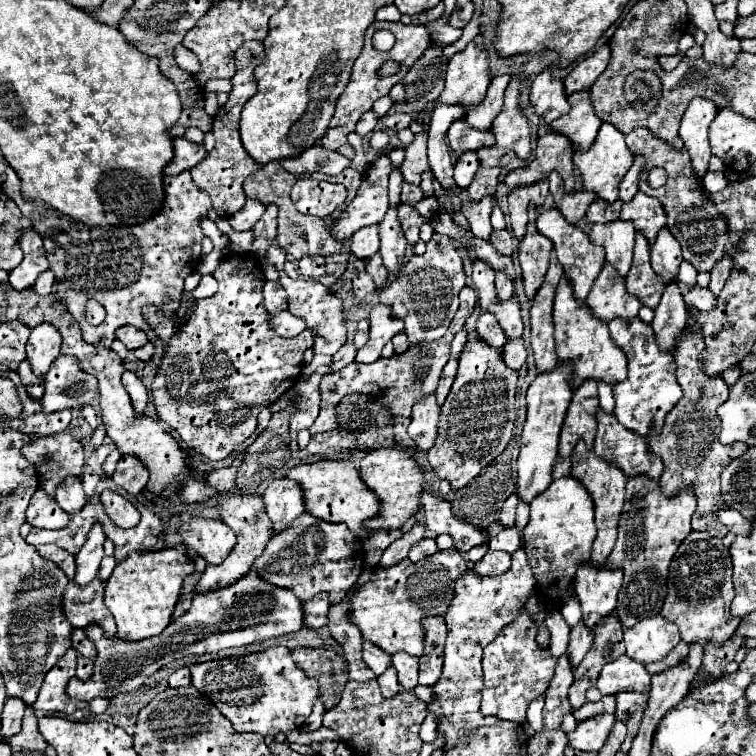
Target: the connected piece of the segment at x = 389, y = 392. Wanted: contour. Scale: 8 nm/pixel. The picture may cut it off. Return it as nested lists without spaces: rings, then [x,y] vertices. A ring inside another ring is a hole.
[[[464,287],[460,291],[460,307],[448,327],[448,333],[434,341],[434,343],[424,343],[424,345],[412,345],[408,351],[394,355],[390,359],[376,359],[376,363],[350,363],[344,369],[330,373],[326,377],[322,377],[320,383],[320,395],[322,395],[322,407],[320,407],[320,415],[316,417],[316,421],[310,427],[310,433],[324,433],[330,429],[336,429],[336,411],[334,407],[338,405],[338,401],[348,395],[348,393],[366,393],[370,397],[376,397],[378,401],[386,403],[386,407],[400,417],[410,417],[410,409],[412,403],[428,393],[436,391],[442,367],[446,365],[446,361],[450,359],[450,341],[452,337],[464,327],[466,317],[472,313],[474,305],[478,303],[476,299],[476,291],[470,287]]]

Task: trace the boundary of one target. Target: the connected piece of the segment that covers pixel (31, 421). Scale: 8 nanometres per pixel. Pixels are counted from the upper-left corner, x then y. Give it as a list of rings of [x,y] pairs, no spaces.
[[[6,371],[6,377],[10,377],[10,379],[16,383],[20,401],[22,401],[22,405],[24,405],[24,413],[22,413],[22,417],[20,417],[20,429],[18,429],[18,431],[24,431],[24,433],[28,433],[28,435],[36,433],[36,435],[48,437],[48,435],[62,433],[62,431],[70,425],[70,419],[72,419],[72,413],[70,413],[70,411],[44,413],[40,401],[38,401],[38,399],[32,399],[32,397],[26,393],[26,387],[24,387],[22,383],[18,383],[20,377],[16,375],[16,371]]]

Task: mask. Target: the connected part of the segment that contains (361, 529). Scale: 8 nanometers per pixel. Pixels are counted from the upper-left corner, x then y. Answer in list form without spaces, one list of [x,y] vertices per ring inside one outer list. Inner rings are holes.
[[[322,459],[308,465],[298,465],[290,469],[288,477],[302,483],[304,499],[306,499],[306,511],[332,523],[346,523],[348,529],[358,537],[366,539],[372,531],[364,527],[364,523],[380,513],[380,499],[374,495],[372,489],[366,487],[366,483],[360,479],[358,469],[352,461],[336,461],[336,459]]]

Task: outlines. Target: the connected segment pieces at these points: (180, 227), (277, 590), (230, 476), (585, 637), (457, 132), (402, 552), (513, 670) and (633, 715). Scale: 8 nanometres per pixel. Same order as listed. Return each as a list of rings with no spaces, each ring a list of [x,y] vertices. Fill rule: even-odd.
[[[6,167],[4,175],[4,193],[20,207],[22,215],[32,221],[32,227],[38,233],[44,233],[50,271],[56,275],[58,299],[80,323],[84,341],[110,347],[116,327],[134,325],[146,331],[149,341],[154,343],[156,335],[142,315],[142,305],[158,305],[168,317],[178,311],[184,279],[196,271],[200,261],[200,245],[204,239],[200,221],[212,207],[210,195],[192,181],[190,171],[182,171],[178,177],[164,177],[166,203],[156,219],[148,219],[148,223],[140,223],[136,227],[116,225],[94,227],[92,231],[78,223],[70,225],[70,217],[58,215],[52,207],[24,201],[20,195],[20,177],[14,169]],[[88,299],[96,299],[106,309],[106,321],[98,327],[92,327],[82,319]]]
[[[250,569],[246,575],[242,575],[236,583],[228,587],[196,593],[192,599],[192,607],[178,621],[172,621],[160,635],[152,639],[148,637],[136,643],[116,639],[116,643],[112,643],[108,637],[104,637],[100,627],[84,627],[84,633],[94,641],[98,649],[96,671],[90,681],[78,681],[76,677],[72,677],[66,691],[70,699],[78,701],[90,701],[94,697],[134,691],[142,687],[146,677],[150,677],[156,669],[166,667],[168,663],[182,659],[190,653],[202,655],[226,647],[244,647],[254,641],[272,639],[284,633],[296,633],[300,629],[304,629],[304,609],[302,601],[296,599],[294,591],[286,587],[274,587],[266,579],[260,579],[254,569]]]
[[[244,453],[238,455],[230,467],[224,467],[224,469],[214,469],[208,477],[208,483],[212,483],[212,487],[220,487],[224,493],[228,491],[234,491],[236,489],[236,475],[238,475],[238,469],[240,465],[244,463]]]
[[[578,623],[576,627],[570,629],[570,643],[568,643],[568,653],[570,653],[570,663],[572,667],[576,667],[584,655],[588,653],[588,649],[592,647],[592,639],[594,633],[592,629],[588,629],[584,623]]]
[[[456,119],[450,129],[448,129],[448,143],[452,147],[452,151],[456,155],[472,149],[472,151],[478,151],[480,147],[488,147],[488,145],[494,145],[494,133],[488,129],[488,131],[478,131],[478,129],[472,129],[468,127],[466,119]]]
[[[416,523],[408,533],[404,533],[398,541],[394,541],[388,549],[384,549],[384,553],[380,557],[380,567],[392,567],[392,565],[400,563],[402,559],[406,559],[412,545],[416,545],[420,539],[424,539],[424,535],[426,535],[424,523]]]
[[[522,607],[518,611],[518,617],[510,625],[502,627],[496,639],[484,647],[484,687],[480,705],[482,715],[494,715],[498,719],[524,723],[526,707],[530,705],[530,701],[542,697],[548,689],[558,659],[550,653],[550,649],[536,643],[536,633],[538,623],[530,617],[526,607]]]
[[[620,691],[616,693],[616,719],[622,721],[628,727],[628,735],[620,747],[622,753],[630,751],[630,745],[640,729],[640,721],[644,715],[644,709],[648,705],[650,693],[636,693],[636,691]]]

